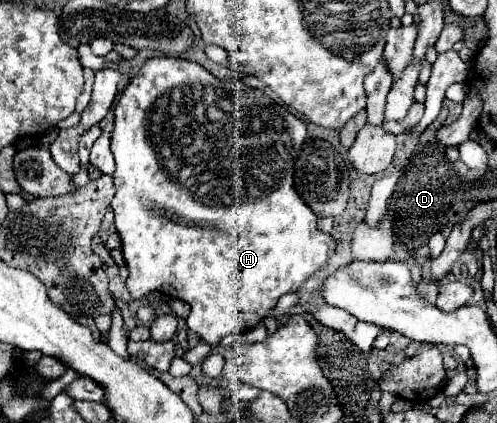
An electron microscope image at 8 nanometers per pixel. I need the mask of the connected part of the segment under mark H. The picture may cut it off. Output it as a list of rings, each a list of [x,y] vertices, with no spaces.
[[[148,59],[138,75],[128,83],[124,89],[116,109],[114,131],[112,131],[112,153],[116,159],[116,173],[114,173],[114,187],[116,197],[112,201],[112,211],[116,219],[116,229],[122,239],[122,251],[126,265],[130,269],[130,277],[126,279],[126,287],[132,299],[142,299],[150,291],[158,291],[162,295],[182,299],[190,303],[192,311],[188,317],[188,327],[202,337],[208,345],[218,345],[224,335],[234,331],[248,331],[256,327],[276,305],[276,301],[286,295],[294,293],[302,287],[302,283],[312,277],[316,271],[324,267],[324,263],[334,255],[334,237],[318,231],[316,227],[316,213],[308,209],[302,197],[294,189],[294,161],[302,151],[302,145],[308,137],[306,123],[294,117],[286,107],[272,101],[260,89],[252,89],[240,81],[220,81],[204,67],[194,61],[184,59]]]

